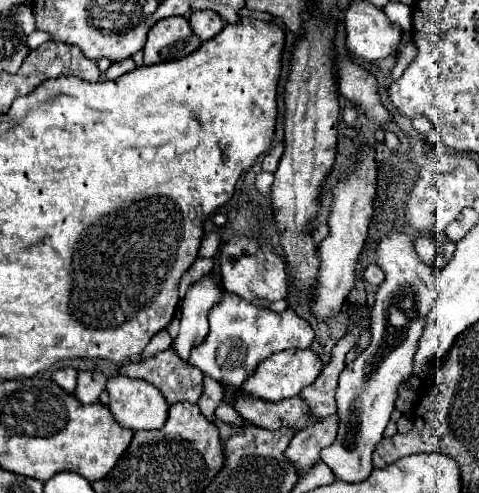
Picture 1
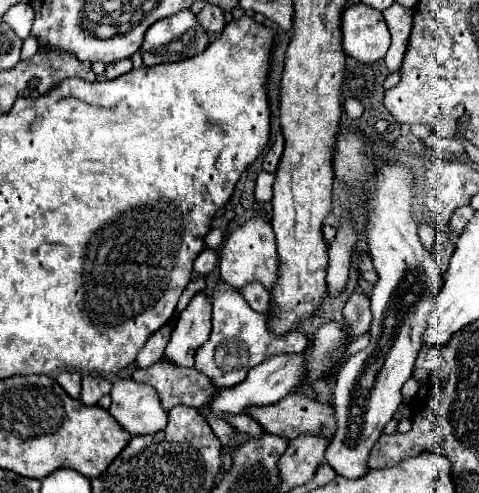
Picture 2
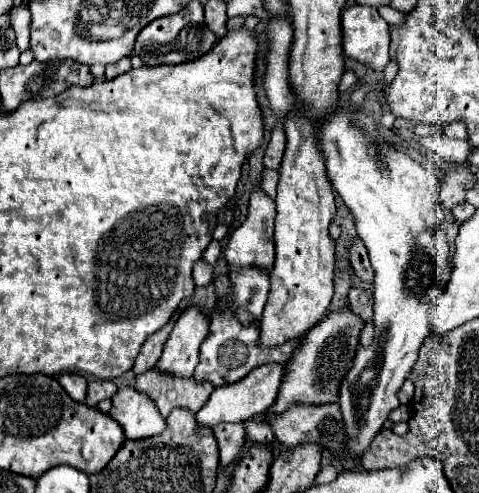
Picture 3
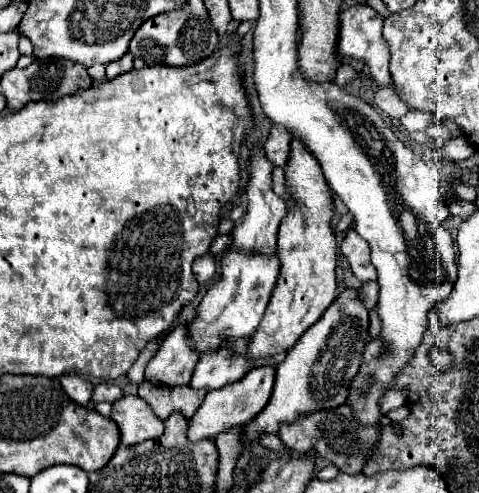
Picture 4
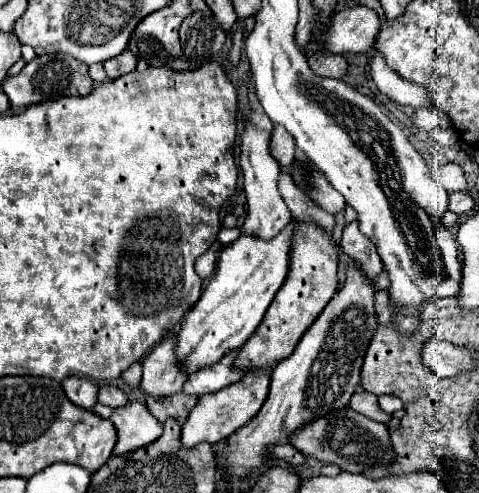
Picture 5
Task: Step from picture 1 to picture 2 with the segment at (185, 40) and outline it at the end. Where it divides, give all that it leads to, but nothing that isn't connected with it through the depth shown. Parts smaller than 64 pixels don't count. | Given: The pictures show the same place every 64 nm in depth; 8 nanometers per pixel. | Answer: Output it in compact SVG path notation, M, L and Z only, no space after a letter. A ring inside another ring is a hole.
M184 10L184 12L178 12L174 16L168 16L156 24L152 24L144 36L140 54L142 54L142 60L146 66L156 66L156 64L180 62L180 60L192 58L192 56L204 52L208 44L210 44L210 36L208 36L208 32L204 32L204 28L200 28L196 14L192 10Z

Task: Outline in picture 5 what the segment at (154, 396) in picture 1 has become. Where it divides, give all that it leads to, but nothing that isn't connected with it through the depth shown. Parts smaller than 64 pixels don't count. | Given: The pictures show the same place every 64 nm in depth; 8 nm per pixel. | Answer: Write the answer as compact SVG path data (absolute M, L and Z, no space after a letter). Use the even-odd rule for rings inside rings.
M130 402L124 408L116 408L110 420L118 432L118 442L112 456L124 456L136 448L144 448L162 434L162 424L158 424L140 402Z

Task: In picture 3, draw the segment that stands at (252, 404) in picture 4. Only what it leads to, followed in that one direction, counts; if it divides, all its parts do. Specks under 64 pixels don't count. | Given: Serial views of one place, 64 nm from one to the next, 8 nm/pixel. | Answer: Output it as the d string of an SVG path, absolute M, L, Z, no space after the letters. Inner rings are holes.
M264 364L254 368L244 380L238 380L236 384L214 388L208 402L200 408L200 412L196 412L198 426L214 428L220 422L244 422L244 420L252 420L256 414L266 412L270 404L276 400L276 392L282 382L282 376L284 376L282 364Z

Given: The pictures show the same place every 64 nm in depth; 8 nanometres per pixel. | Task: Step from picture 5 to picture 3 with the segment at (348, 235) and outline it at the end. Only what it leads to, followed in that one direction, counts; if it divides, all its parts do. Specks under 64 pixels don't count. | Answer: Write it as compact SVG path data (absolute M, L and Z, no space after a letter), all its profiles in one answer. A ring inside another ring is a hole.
M360 238L352 240L352 244L348 248L348 256L350 256L350 266L352 266L354 274L364 282L372 282L374 272L372 272L370 260L368 260L368 250L364 248L364 242Z

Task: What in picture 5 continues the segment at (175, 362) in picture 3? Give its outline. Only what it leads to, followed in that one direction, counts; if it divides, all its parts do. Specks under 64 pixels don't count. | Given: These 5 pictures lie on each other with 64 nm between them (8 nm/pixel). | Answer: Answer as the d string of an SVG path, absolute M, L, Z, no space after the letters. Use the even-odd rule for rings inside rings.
M174 336L154 346L142 360L142 380L140 392L164 400L182 390L186 374L176 366L174 358Z

